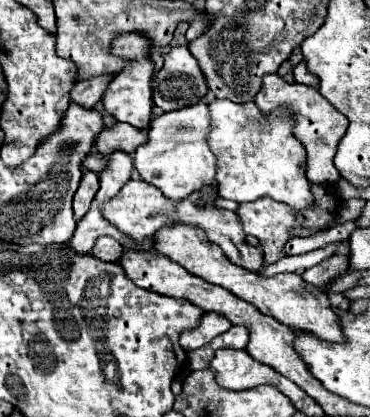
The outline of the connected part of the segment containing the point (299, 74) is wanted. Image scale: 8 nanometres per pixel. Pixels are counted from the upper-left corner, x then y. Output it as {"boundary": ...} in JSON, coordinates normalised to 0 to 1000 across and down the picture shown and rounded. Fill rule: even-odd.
{"boundary":[[[811,149],[800,163],[795,163],[795,192],[811,197],[811,201],[827,201],[827,206],[859,206],[859,187],[854,177],[843,177],[827,158],[827,149]]]}

